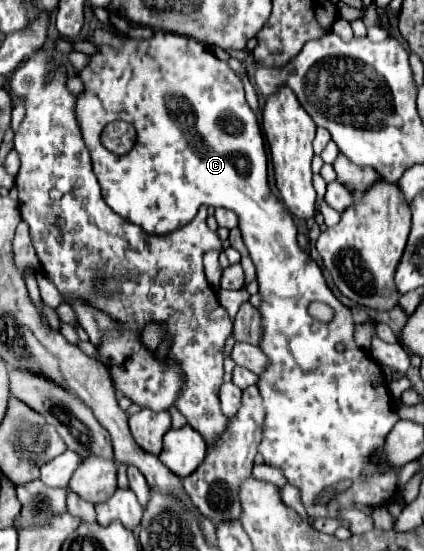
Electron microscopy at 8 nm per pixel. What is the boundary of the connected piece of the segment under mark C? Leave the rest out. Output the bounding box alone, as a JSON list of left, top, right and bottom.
[76,30,400,518]

